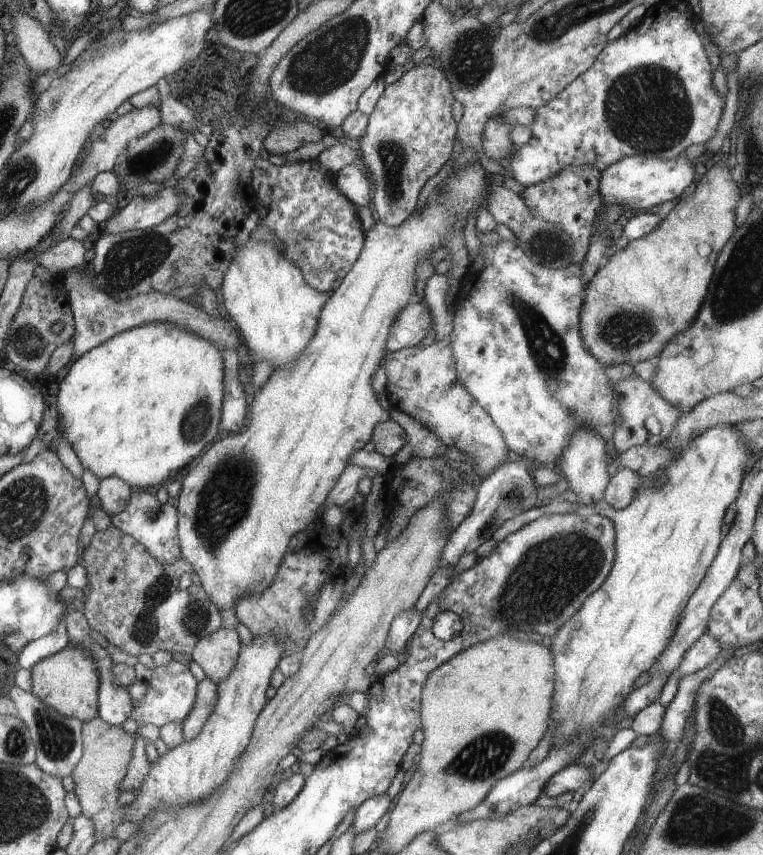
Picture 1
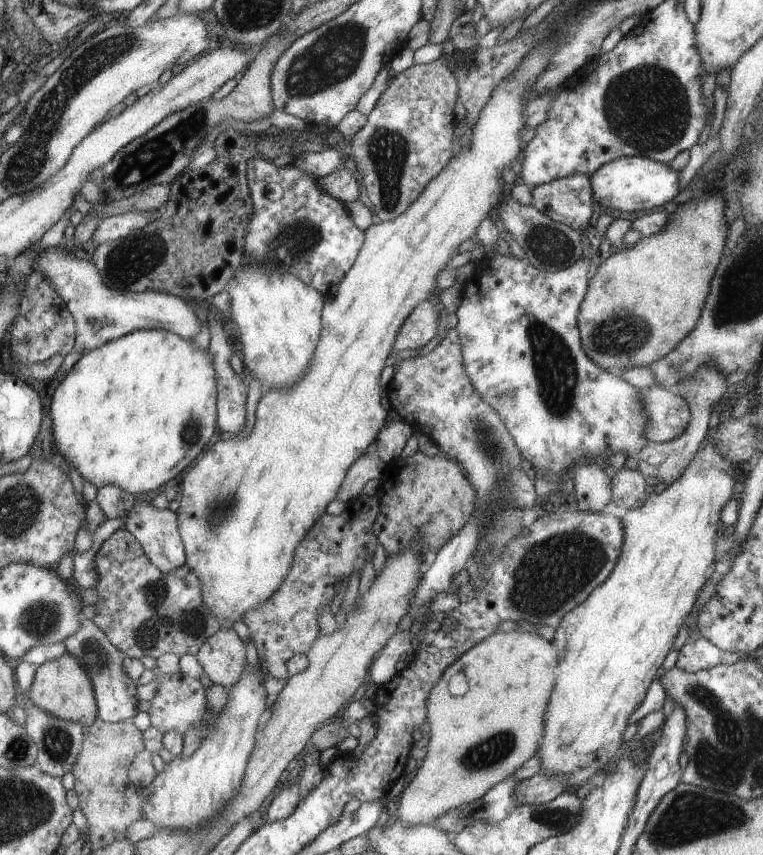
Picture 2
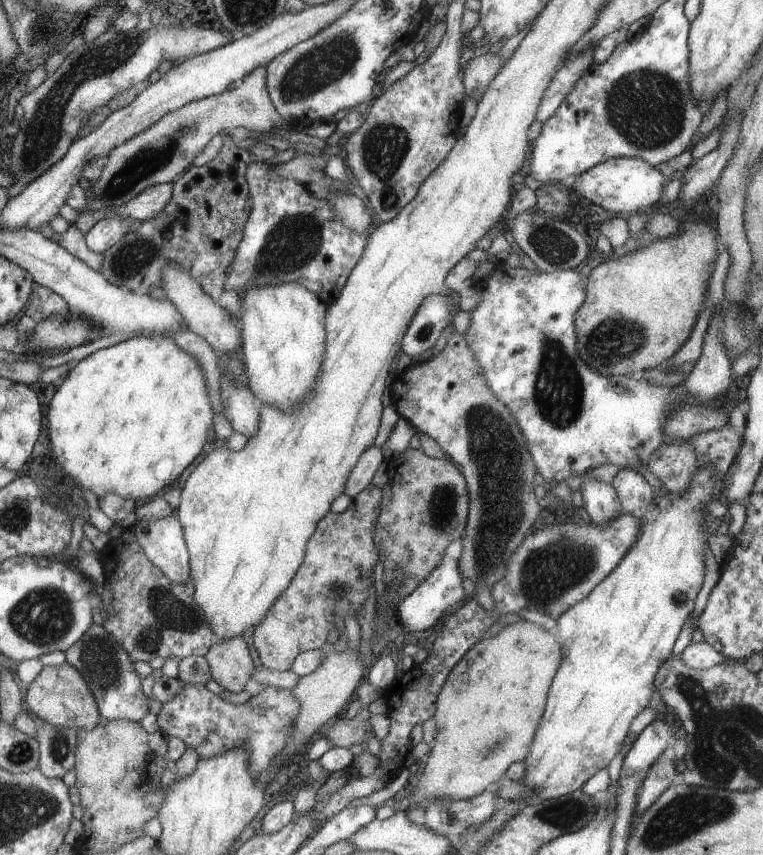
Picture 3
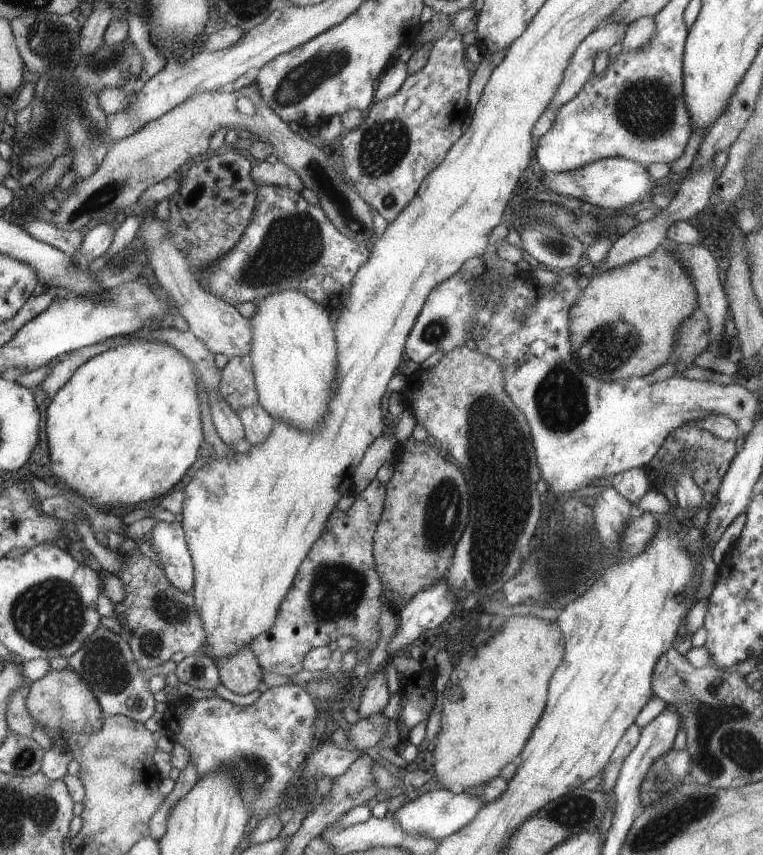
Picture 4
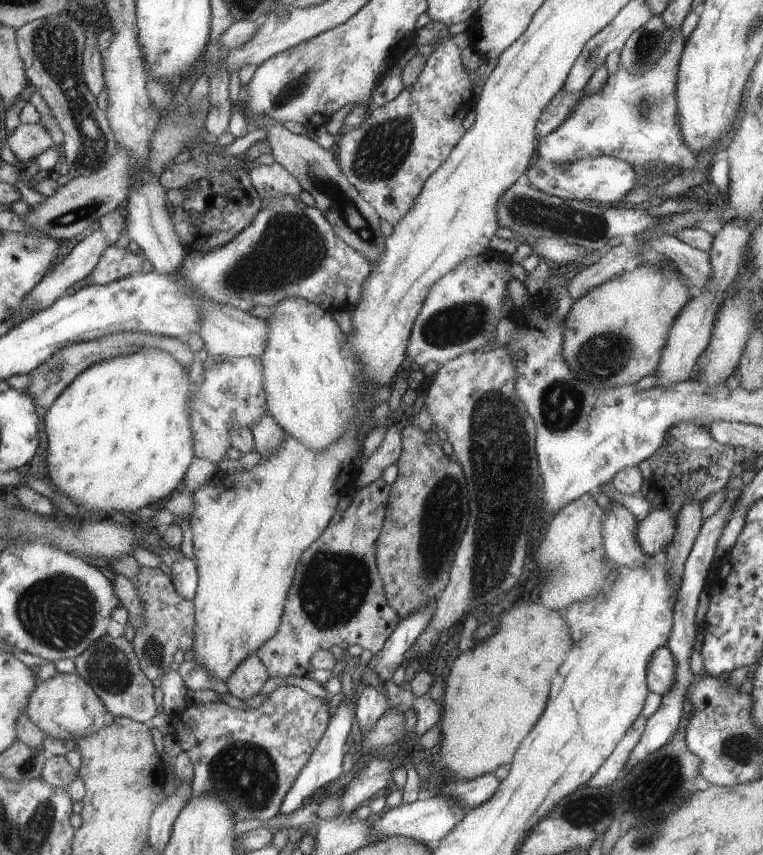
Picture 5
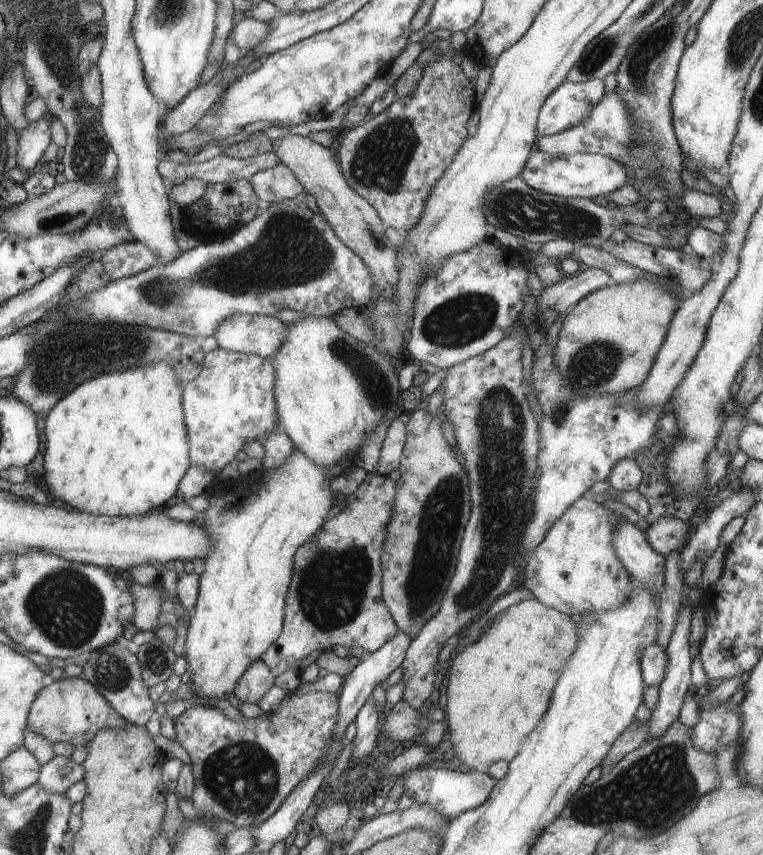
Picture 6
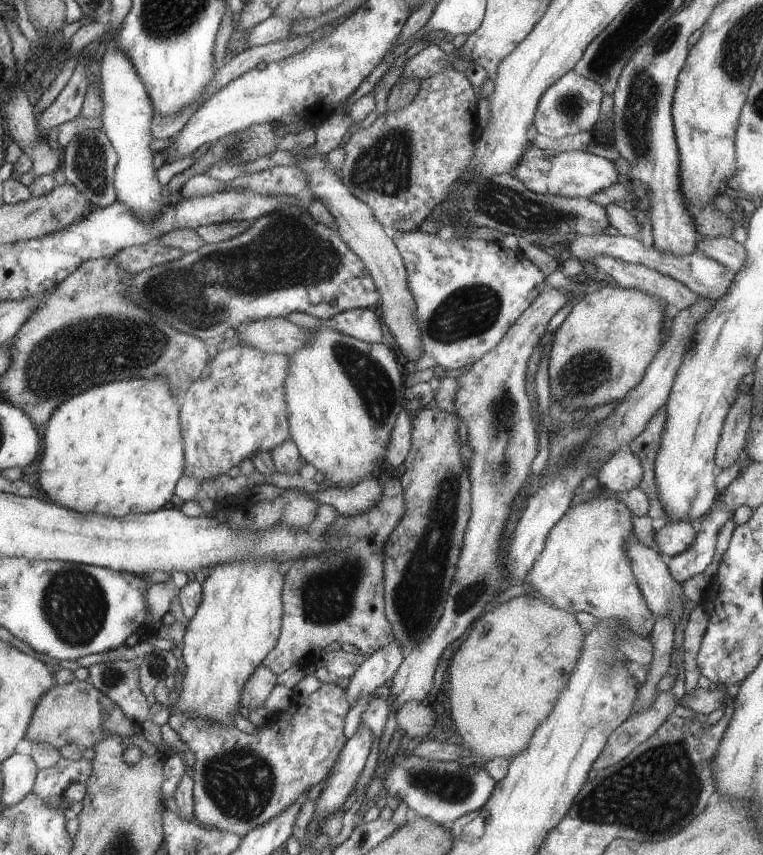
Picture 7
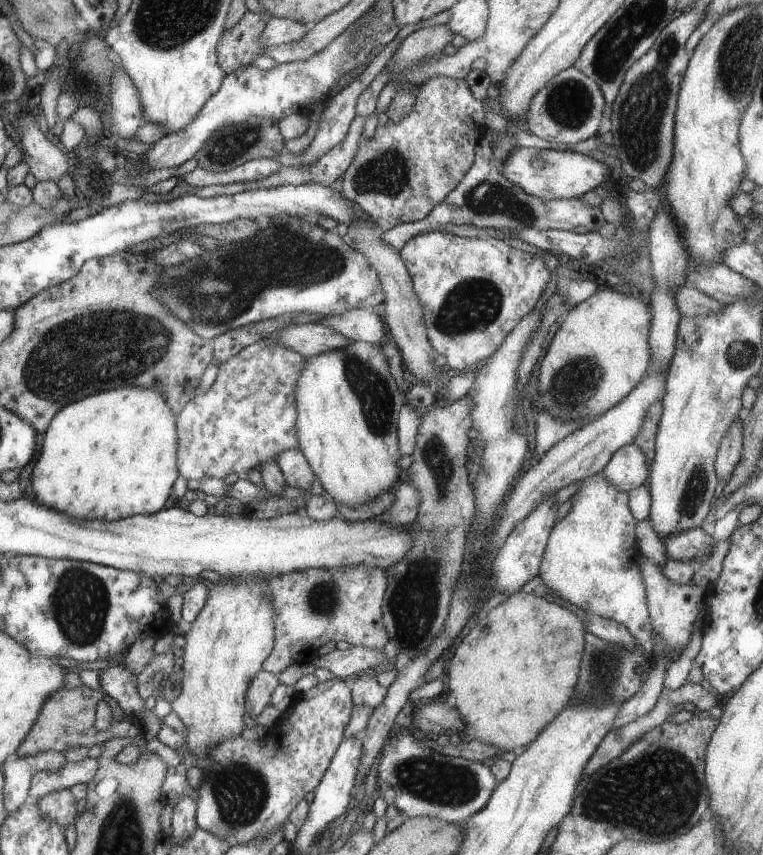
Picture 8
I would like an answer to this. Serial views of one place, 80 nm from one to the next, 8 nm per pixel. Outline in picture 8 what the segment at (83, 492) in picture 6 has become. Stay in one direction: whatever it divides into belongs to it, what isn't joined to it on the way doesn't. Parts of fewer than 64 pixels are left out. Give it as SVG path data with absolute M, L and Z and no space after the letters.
M120 387L66 405L42 436L40 456L32 471L33 501L88 521L104 519L112 522L159 512L179 477L177 418L158 391L144 387Z

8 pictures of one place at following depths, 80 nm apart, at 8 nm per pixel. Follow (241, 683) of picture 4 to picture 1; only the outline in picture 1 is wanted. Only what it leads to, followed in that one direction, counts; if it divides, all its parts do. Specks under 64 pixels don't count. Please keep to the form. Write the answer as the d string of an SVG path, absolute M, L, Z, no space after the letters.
M222 626L200 640L190 656L192 661L202 667L206 677L218 684L226 681L235 670L243 647L239 631Z

